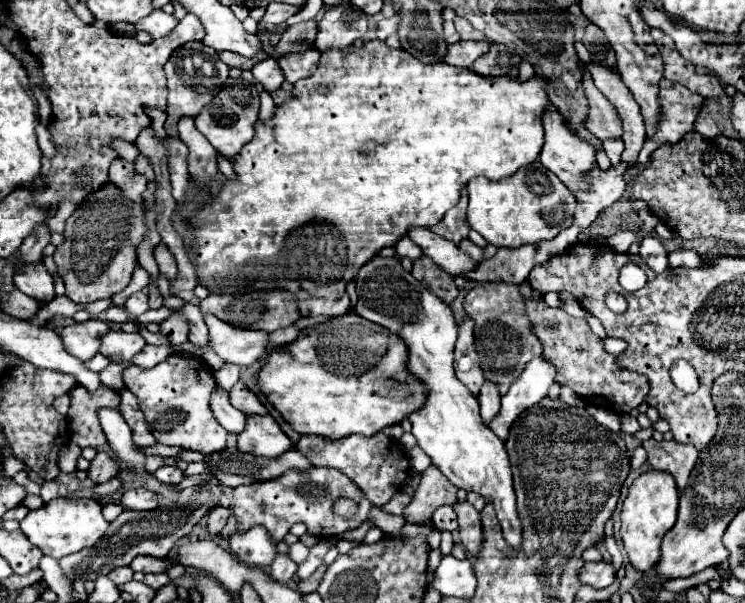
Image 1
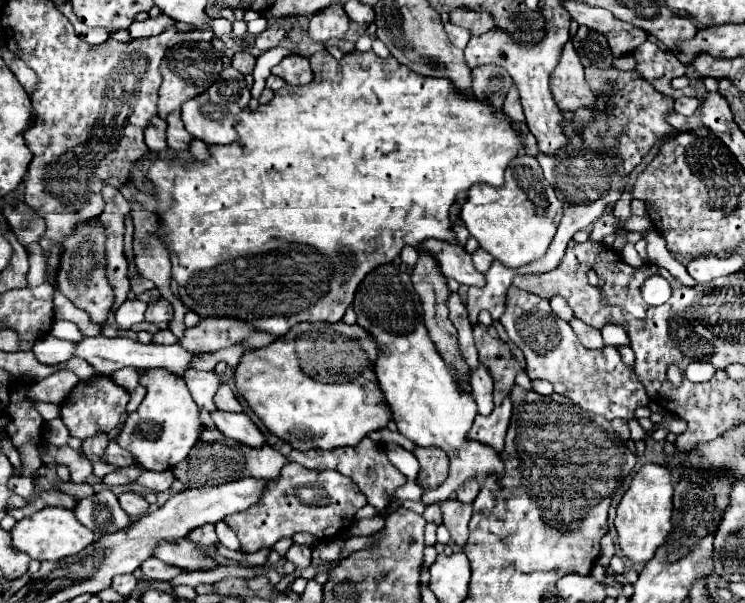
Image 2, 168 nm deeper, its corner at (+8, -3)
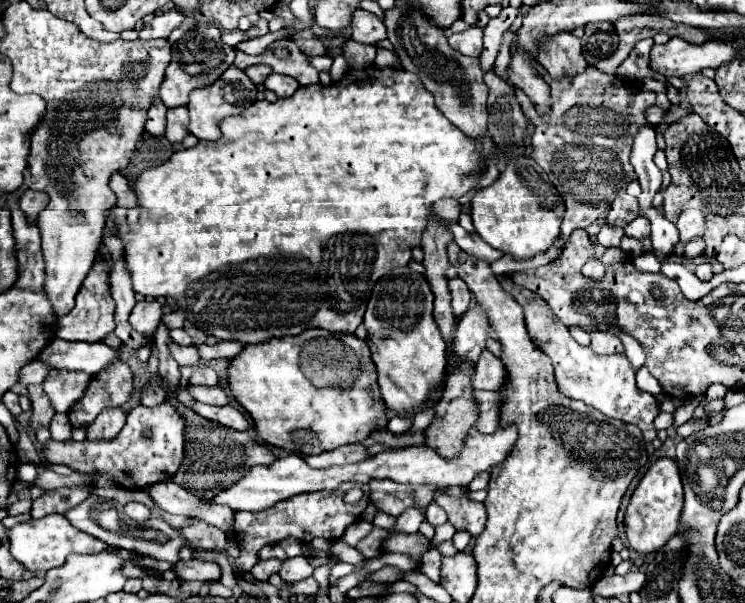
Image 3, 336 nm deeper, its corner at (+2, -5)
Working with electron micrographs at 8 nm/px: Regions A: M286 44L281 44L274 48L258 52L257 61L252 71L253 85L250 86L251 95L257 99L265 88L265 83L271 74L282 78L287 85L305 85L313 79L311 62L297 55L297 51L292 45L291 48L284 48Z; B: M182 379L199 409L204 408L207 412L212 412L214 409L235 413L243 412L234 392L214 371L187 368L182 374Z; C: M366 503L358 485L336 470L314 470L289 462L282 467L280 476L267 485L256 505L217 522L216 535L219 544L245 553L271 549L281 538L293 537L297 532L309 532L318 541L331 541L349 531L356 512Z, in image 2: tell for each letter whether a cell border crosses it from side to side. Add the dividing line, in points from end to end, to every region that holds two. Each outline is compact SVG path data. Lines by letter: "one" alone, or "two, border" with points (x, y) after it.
A: two, border (296, 55), (283, 57), (271, 69), (271, 73)
B: two, border (222, 381), (213, 394), (212, 399), (215, 408)
C: two, border (224, 520), (235, 534), (241, 550)

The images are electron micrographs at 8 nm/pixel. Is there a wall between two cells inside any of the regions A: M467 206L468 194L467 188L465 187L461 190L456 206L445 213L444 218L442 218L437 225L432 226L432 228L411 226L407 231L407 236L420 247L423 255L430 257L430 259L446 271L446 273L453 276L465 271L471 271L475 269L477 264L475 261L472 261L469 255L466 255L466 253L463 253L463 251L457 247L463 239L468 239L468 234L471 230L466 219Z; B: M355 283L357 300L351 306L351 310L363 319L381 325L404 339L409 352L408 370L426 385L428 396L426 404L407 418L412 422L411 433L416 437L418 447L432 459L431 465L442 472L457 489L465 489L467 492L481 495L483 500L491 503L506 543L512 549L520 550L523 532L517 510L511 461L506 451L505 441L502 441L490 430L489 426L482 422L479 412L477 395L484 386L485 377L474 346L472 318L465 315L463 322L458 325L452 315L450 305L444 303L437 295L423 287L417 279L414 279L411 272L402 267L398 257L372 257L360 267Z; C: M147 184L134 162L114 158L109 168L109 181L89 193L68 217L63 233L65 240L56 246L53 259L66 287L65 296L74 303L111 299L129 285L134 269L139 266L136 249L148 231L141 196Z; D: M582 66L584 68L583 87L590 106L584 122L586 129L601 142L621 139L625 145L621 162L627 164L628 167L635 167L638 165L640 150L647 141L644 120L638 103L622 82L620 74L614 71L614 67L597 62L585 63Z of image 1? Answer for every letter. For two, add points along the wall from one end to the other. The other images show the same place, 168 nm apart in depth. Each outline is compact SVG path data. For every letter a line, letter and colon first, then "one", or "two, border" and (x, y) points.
A: two, border (430, 229), (441, 236), (447, 237), (456, 246)
B: two, border (459, 325), (453, 349), (453, 371), (469, 392), (476, 397)
C: two, border (109, 181), (113, 182), (130, 200), (142, 204)
D: two, border (584, 68), (596, 88), (617, 111), (623, 128), (621, 138)

